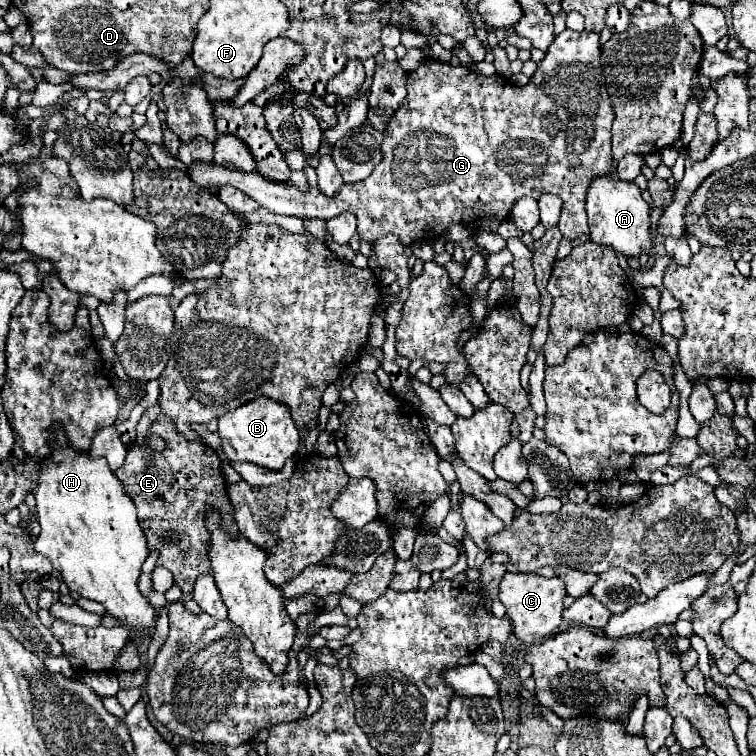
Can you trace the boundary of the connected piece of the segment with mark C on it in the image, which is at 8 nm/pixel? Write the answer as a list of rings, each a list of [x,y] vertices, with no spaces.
[[[505,572],[499,584],[499,600],[507,608],[507,618],[513,624],[513,632],[519,640],[527,644],[535,644],[553,634],[563,622],[563,598],[565,584],[561,578],[543,578],[539,574],[523,574],[523,572]]]

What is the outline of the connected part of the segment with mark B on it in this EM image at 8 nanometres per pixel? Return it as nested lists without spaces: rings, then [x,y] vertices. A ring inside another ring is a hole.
[[[255,398],[225,416],[219,418],[219,430],[223,440],[223,456],[231,462],[253,462],[271,470],[281,470],[287,458],[299,448],[299,430],[291,420],[291,410],[285,404],[273,402],[271,398]]]

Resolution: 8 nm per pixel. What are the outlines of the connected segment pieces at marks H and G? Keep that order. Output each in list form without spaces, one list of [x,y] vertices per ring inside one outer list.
[[[61,422],[53,426],[53,432],[55,432],[55,436],[51,438],[53,452],[47,458],[43,458],[35,488],[37,520],[41,526],[41,534],[37,536],[33,548],[35,552],[51,560],[53,568],[61,572],[61,580],[69,586],[71,592],[77,592],[81,598],[101,602],[107,608],[107,614],[117,618],[123,626],[147,630],[155,622],[155,610],[137,588],[141,566],[149,556],[143,530],[137,522],[137,508],[133,506],[133,500],[125,492],[119,478],[109,470],[105,458],[91,458],[87,452],[71,448]]]
[[[563,30],[559,36],[555,36],[553,44],[549,46],[549,50],[545,52],[543,60],[537,64],[535,74],[531,76],[531,82],[523,88],[513,86],[513,82],[509,82],[507,78],[493,74],[493,76],[483,76],[473,68],[467,66],[451,66],[447,62],[439,62],[439,60],[423,60],[421,66],[413,72],[409,72],[407,76],[407,96],[403,100],[403,104],[395,110],[395,114],[391,116],[385,134],[383,134],[383,144],[381,144],[381,152],[383,152],[383,160],[379,162],[379,166],[373,170],[373,174],[361,182],[355,184],[343,184],[341,190],[335,196],[325,196],[319,188],[309,188],[307,192],[301,192],[295,184],[291,182],[277,182],[277,180],[269,180],[263,178],[261,174],[253,172],[253,174],[245,174],[239,170],[229,170],[223,166],[217,166],[213,162],[193,162],[189,166],[189,178],[195,186],[199,188],[221,188],[225,184],[231,184],[235,188],[239,188],[241,192],[245,192],[247,196],[251,196],[259,206],[267,208],[269,212],[275,214],[285,214],[285,216],[299,216],[299,218],[307,218],[307,220],[331,220],[337,214],[343,212],[351,212],[357,214],[357,232],[363,240],[367,240],[369,244],[375,244],[379,236],[383,234],[395,234],[399,238],[401,244],[409,246],[413,242],[421,242],[421,240],[433,240],[437,236],[441,236],[445,232],[447,226],[451,224],[465,224],[465,226],[475,226],[471,228],[473,232],[495,232],[499,222],[503,222],[509,214],[509,210],[513,208],[513,204],[517,202],[517,198],[521,196],[533,196],[539,198],[543,192],[553,192],[561,198],[563,205],[560,215],[558,227],[563,234],[563,238],[573,240],[581,234],[589,232],[587,226],[587,214],[585,214],[585,194],[589,188],[589,178],[593,178],[593,174],[609,174],[611,170],[611,124],[613,124],[613,102],[611,96],[607,92],[605,86],[605,76],[603,76],[603,66],[601,66],[601,38],[597,32],[573,32],[573,30]]]

